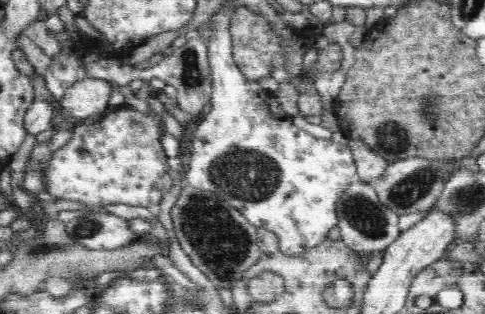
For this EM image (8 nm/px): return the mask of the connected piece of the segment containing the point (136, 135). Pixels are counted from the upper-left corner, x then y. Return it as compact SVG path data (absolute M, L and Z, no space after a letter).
M127 107L105 115L93 125L77 124L71 141L54 151L51 163L47 163L45 189L55 199L77 201L89 207L123 203L156 209L165 193L160 179L170 169L159 141L159 126L164 126L162 119L153 110L143 114Z

